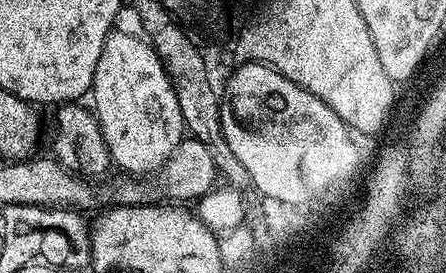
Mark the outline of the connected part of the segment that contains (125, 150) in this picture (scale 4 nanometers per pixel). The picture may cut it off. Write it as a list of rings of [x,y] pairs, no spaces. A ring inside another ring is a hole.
[[[119,29],[108,34],[98,57],[90,91],[92,100],[94,99],[92,110],[103,133],[103,141],[108,147],[111,162],[122,168],[119,170],[144,179],[149,176],[148,173],[155,174],[164,168],[165,162],[177,149],[178,143],[184,140],[186,128],[178,97],[163,67],[161,54],[157,53],[147,40],[140,39]]]

